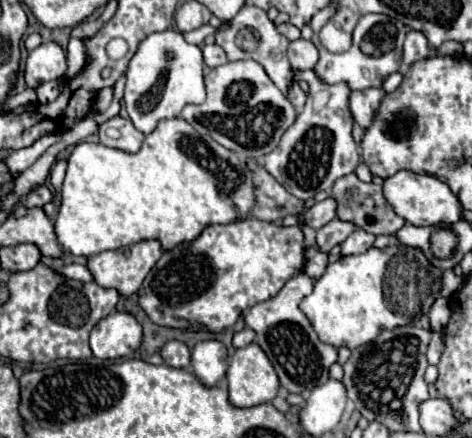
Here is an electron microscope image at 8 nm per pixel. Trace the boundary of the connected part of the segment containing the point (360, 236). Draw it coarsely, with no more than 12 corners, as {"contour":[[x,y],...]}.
{"contour":[[358,228],[342,242],[342,254],[372,248],[374,234]]}

